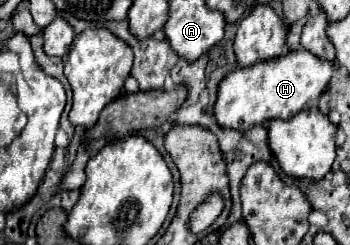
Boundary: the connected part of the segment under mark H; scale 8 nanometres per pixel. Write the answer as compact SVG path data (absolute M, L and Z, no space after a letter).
M304 50L288 52L286 56L260 62L250 68L236 68L218 84L214 122L226 130L246 132L252 126L264 126L272 118L292 118L306 106L308 100L318 98L326 90L332 72L332 64L324 64Z

